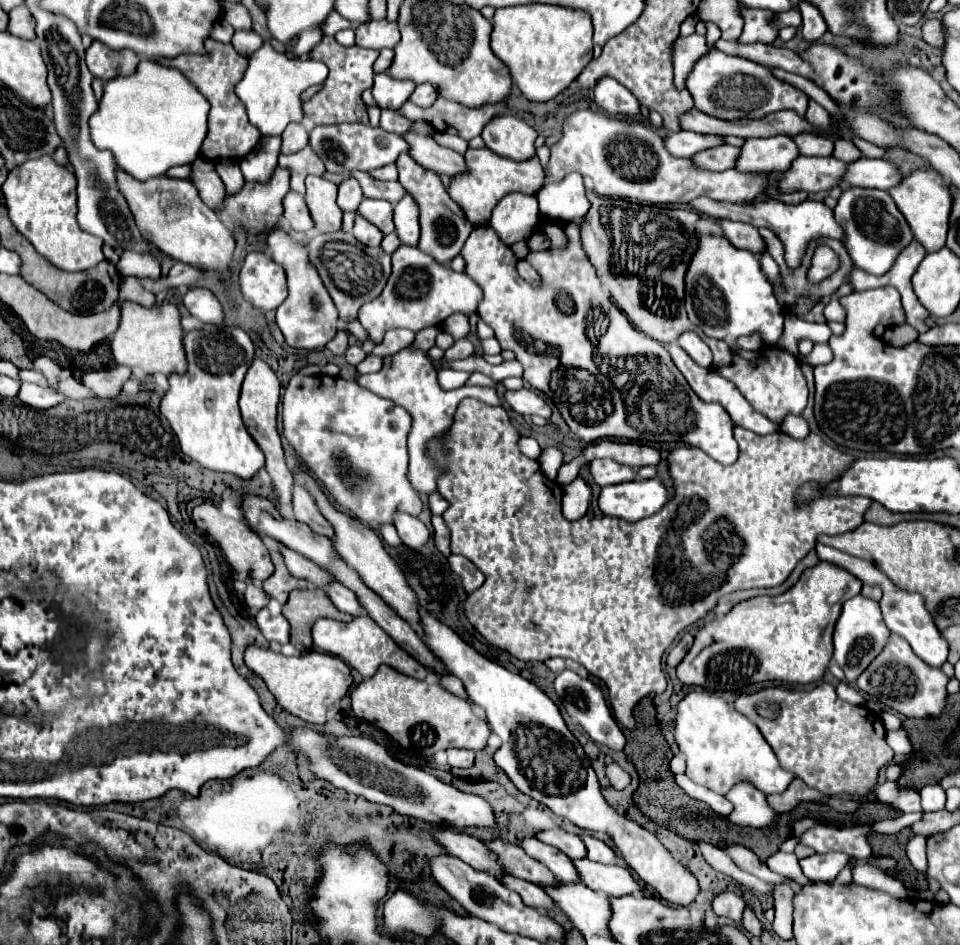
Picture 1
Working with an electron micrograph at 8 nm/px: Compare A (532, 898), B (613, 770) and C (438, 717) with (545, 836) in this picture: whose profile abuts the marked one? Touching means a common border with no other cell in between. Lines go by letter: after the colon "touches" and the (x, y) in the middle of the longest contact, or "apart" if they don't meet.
A: apart
B: apart
C: apart

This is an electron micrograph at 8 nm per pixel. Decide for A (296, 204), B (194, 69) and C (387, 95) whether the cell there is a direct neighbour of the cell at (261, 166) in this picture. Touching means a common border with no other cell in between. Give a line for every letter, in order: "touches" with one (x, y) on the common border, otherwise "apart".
A: apart
B: touches (251, 149)
C: apart

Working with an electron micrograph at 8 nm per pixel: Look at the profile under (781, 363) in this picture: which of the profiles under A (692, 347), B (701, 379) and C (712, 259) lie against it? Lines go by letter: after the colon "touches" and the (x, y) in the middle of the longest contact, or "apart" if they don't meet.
A: touches (712, 355)
B: touches (743, 396)
C: touches (720, 339)

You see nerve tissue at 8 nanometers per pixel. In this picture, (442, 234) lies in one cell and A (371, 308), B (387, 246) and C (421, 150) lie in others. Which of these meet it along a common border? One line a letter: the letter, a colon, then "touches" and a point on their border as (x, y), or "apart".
A: touches (430, 256)
B: apart
C: touches (422, 166)

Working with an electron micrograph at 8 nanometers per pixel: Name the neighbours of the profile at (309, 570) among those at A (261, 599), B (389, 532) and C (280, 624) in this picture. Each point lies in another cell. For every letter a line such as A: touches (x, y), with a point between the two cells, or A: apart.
A: apart
B: apart
C: apart

